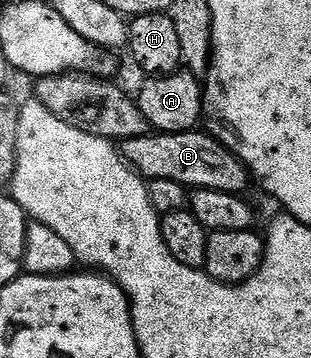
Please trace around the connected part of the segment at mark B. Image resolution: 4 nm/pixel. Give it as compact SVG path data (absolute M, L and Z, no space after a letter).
M204 129L173 135L149 133L123 140L118 150L124 156L125 163L145 180L178 181L178 185L185 189L205 187L231 195L244 195L250 184L248 166Z

